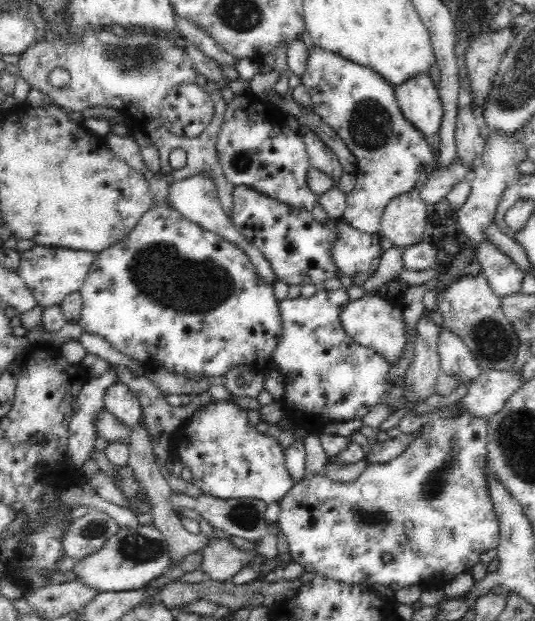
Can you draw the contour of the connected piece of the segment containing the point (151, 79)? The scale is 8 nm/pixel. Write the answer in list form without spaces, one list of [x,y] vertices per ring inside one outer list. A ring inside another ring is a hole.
[[[109,31],[86,32],[82,41],[74,39],[72,43],[63,41],[61,37],[58,37],[58,39],[50,37],[50,39],[38,43],[34,47],[31,46],[25,53],[22,53],[20,64],[17,67],[20,69],[20,76],[32,88],[48,94],[52,98],[52,102],[64,110],[80,111],[82,113],[84,110],[90,109],[90,107],[113,107],[124,113],[126,117],[132,119],[131,123],[138,127],[138,131],[148,136],[150,143],[157,148],[161,168],[170,171],[175,180],[182,181],[184,178],[194,175],[194,173],[200,173],[200,171],[209,173],[216,184],[221,206],[224,208],[226,216],[231,219],[233,212],[232,193],[235,185],[227,180],[224,170],[222,170],[217,148],[217,133],[224,121],[223,117],[227,102],[221,95],[219,85],[199,75],[185,51],[182,48],[175,47],[174,42],[172,40],[168,41],[166,35],[150,31],[128,31],[128,35],[124,39],[119,39]],[[56,67],[62,67],[62,69],[66,69],[70,74],[71,81],[64,89],[54,88],[49,83],[49,76]],[[187,82],[197,84],[201,89],[204,89],[210,95],[214,108],[214,115],[208,127],[198,137],[191,138],[178,137],[171,134],[166,128],[162,127],[159,120],[161,103],[168,94],[168,91],[176,87],[176,85]],[[175,149],[182,149],[186,152],[187,163],[181,169],[173,169],[170,165],[169,156]]]

